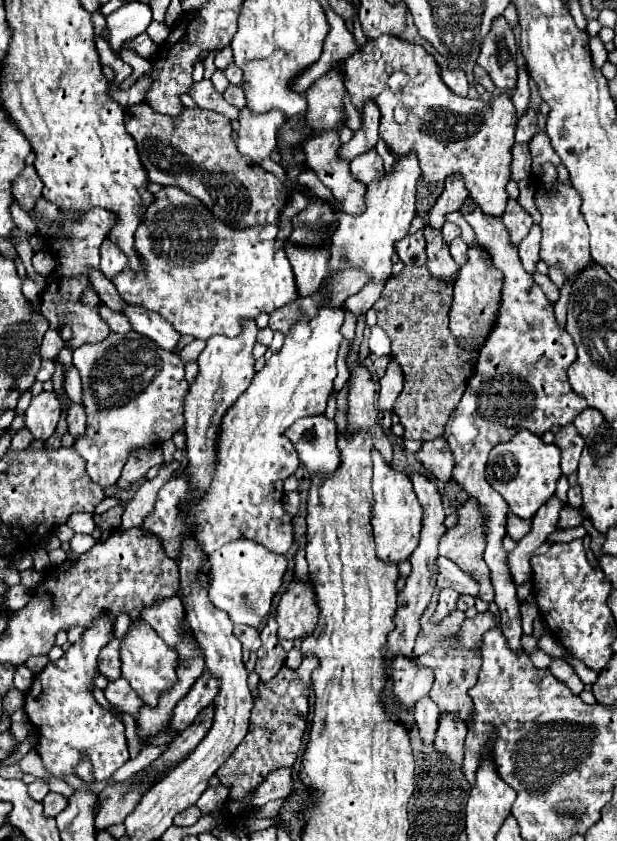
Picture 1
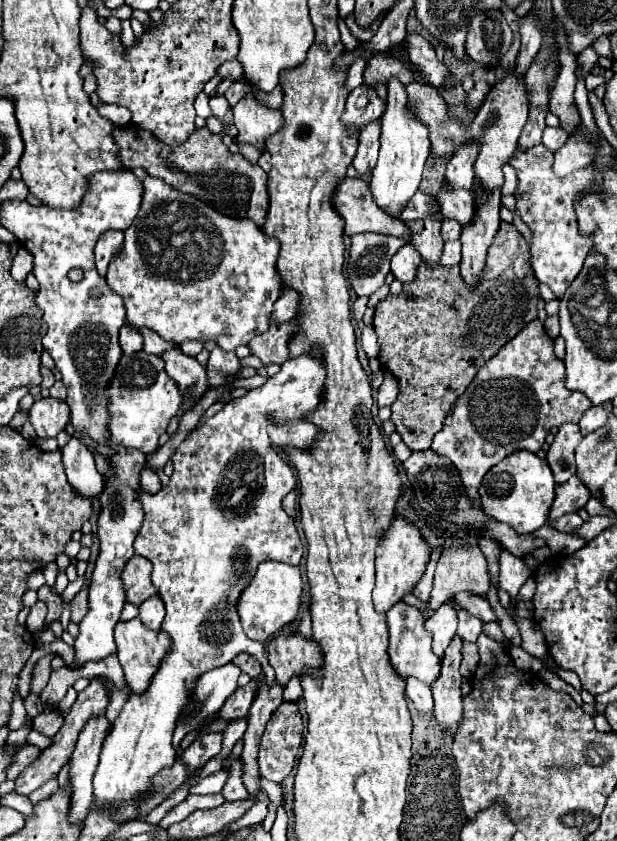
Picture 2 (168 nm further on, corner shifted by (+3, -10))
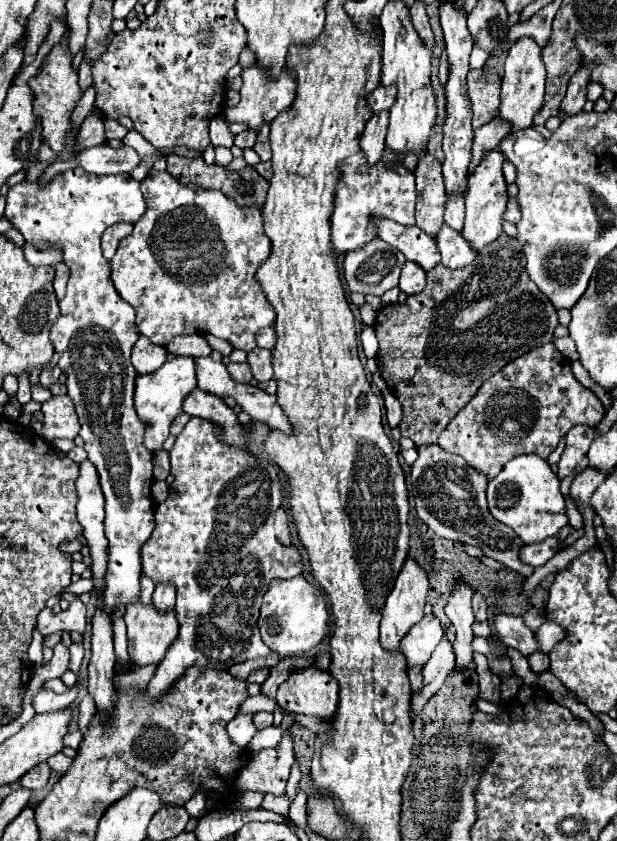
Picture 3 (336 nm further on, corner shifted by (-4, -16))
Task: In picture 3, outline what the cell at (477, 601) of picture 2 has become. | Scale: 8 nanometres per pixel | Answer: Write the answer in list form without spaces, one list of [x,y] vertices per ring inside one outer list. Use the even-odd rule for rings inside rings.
[[[497,614],[493,620],[493,628],[497,632],[497,638],[511,648],[517,648],[521,654],[529,656],[533,652],[539,650],[535,638],[533,638],[533,630],[529,630],[523,624],[523,618],[513,616],[513,614]]]

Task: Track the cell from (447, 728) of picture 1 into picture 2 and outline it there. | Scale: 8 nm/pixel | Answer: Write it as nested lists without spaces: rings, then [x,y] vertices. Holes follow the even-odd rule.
[[[456,634],[440,662],[440,666],[442,666],[440,676],[432,684],[434,716],[436,716],[438,724],[452,734],[458,730],[458,724],[462,720],[460,662],[462,662],[462,638]]]

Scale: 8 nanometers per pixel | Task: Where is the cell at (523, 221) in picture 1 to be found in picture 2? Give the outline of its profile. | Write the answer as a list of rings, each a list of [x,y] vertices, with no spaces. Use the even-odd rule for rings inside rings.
[[[502,222],[488,250],[484,274],[480,274],[476,288],[464,286],[460,266],[428,266],[428,262],[422,262],[414,282],[404,284],[400,296],[388,294],[382,302],[378,302],[372,322],[380,346],[378,360],[382,368],[388,370],[400,384],[400,394],[392,404],[390,420],[396,424],[396,432],[410,450],[430,448],[432,438],[442,430],[442,422],[448,416],[452,404],[468,388],[480,366],[484,366],[492,354],[498,354],[498,350],[510,342],[510,338],[514,338],[528,322],[538,318],[538,300],[538,280],[532,274],[528,244],[514,224]]]

